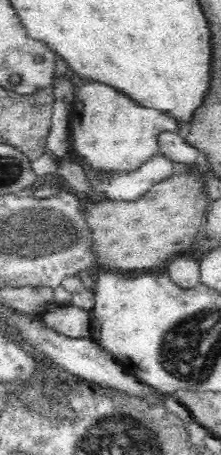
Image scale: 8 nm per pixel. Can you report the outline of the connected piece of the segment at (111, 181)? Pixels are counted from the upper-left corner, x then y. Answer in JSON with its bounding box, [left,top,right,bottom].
[71,152,176,203]

